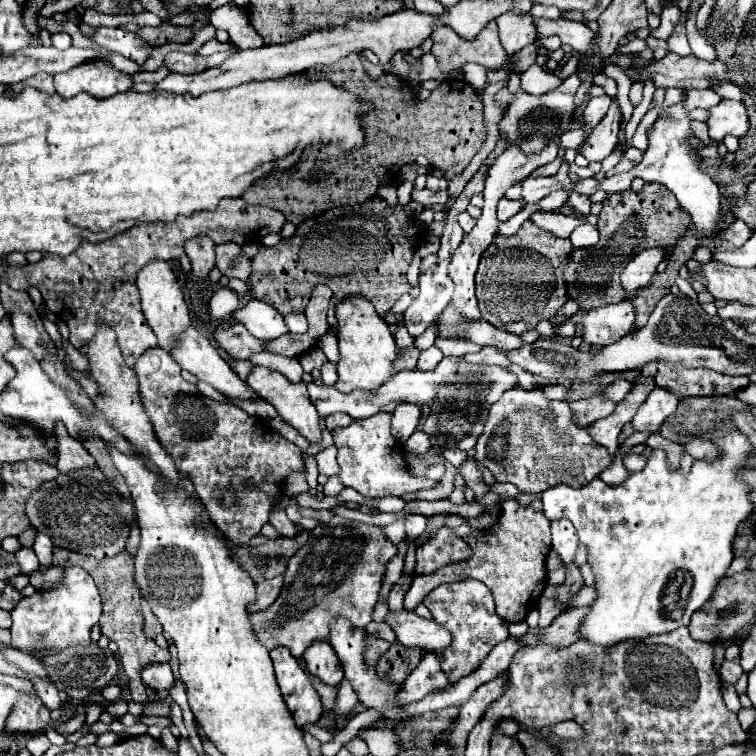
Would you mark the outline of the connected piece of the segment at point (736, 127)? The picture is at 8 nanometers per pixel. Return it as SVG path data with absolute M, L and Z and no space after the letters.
M721 99L715 107L709 109L707 127L709 127L709 137L717 143L723 143L725 135L743 137L749 131L749 119L743 103Z

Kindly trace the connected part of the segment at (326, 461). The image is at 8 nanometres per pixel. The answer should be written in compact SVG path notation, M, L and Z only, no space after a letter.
M334 445L323 449L321 452L315 455L317 468L320 474L330 477L340 473L340 467L336 456L337 448Z

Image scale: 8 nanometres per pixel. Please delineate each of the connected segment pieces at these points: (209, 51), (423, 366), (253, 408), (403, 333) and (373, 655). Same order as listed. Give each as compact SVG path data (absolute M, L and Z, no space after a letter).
M211 39L211 41L207 41L207 43L205 43L197 53L199 53L199 55L203 55L203 57L209 57L209 55L213 55L213 53L229 51L229 49L231 49L231 43L229 43L229 41L227 41L227 43L221 43L221 41L217 43L215 39Z
M434 345L421 351L416 369L419 371L431 371L443 359L443 353Z
M259 399L257 403L255 401L247 401L247 403L241 403L241 401L233 401L233 403L237 403L243 411L247 411L247 413L251 413L253 417L257 417L259 419L267 419L278 417L277 411L267 403L267 401L263 401L263 399Z
M405 326L398 329L397 333L394 335L394 338L399 349L414 346L414 339L409 335Z
M369 635L367 643L369 645L367 645L367 651L365 651L365 659L367 659L369 665L375 665L377 659L389 649L389 643L383 641L383 639L379 639L379 637L375 637L375 635Z

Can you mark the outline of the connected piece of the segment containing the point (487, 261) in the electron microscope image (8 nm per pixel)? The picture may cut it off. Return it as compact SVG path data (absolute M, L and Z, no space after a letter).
M525 221L511 237L497 235L483 253L475 277L481 317L493 327L515 335L535 329L539 321L553 317L569 299L563 269L571 253L573 247L569 239L541 231L531 221Z

